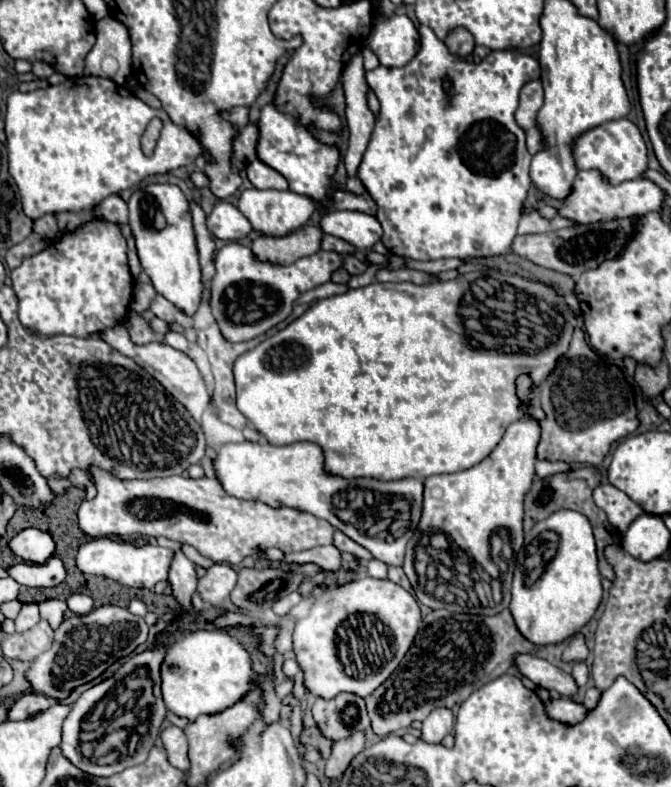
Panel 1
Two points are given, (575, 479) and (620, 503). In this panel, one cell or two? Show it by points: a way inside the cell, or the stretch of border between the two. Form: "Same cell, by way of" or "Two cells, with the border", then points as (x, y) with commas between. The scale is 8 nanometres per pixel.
Two cells, with the border (601, 484), (594, 489), (593, 500), (596, 506), (606, 513), (610, 524), (622, 535)

